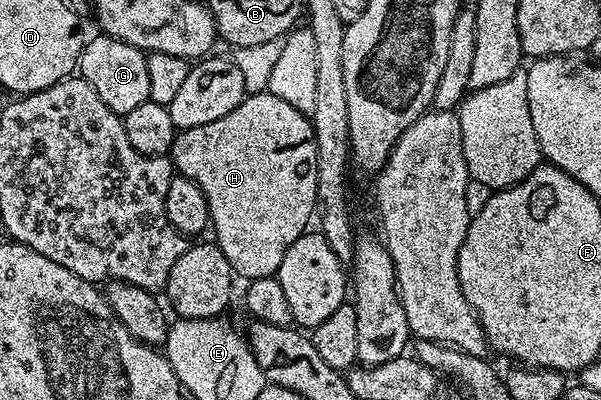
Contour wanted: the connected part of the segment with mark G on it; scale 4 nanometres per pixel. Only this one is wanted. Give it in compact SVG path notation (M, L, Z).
M89 36L80 51L79 76L84 77L94 91L98 91L98 99L102 99L110 111L121 115L134 111L134 107L146 103L150 95L150 74L146 71L148 58L144 50L122 43L122 39L95 36Z

